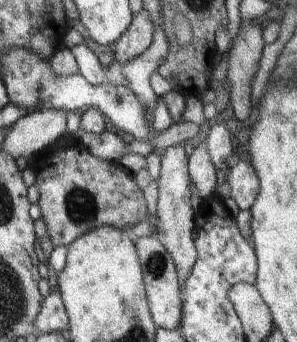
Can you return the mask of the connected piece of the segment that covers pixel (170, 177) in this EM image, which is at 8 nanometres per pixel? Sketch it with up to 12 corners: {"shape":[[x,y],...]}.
{"shape":[[184,144],[162,153],[157,238],[180,281],[196,262]]}

